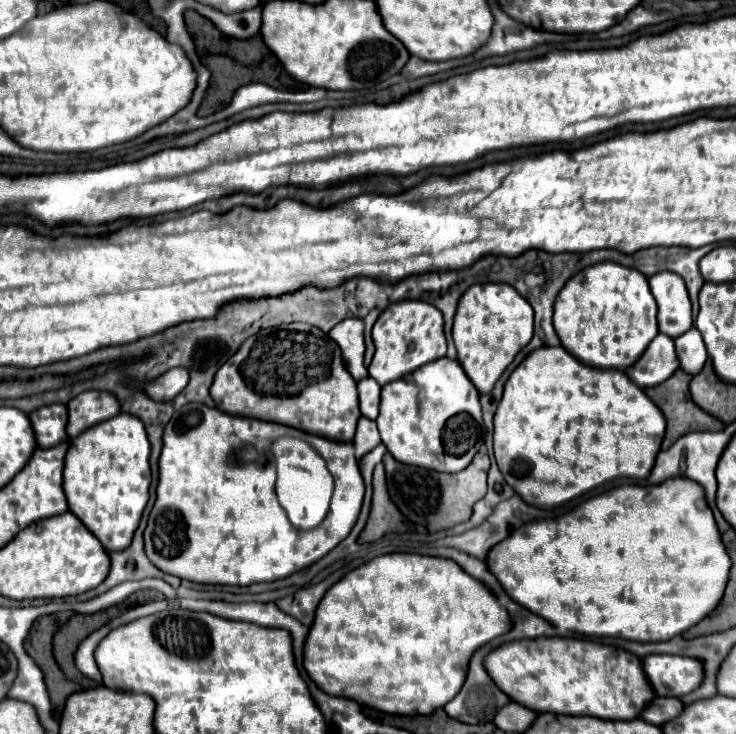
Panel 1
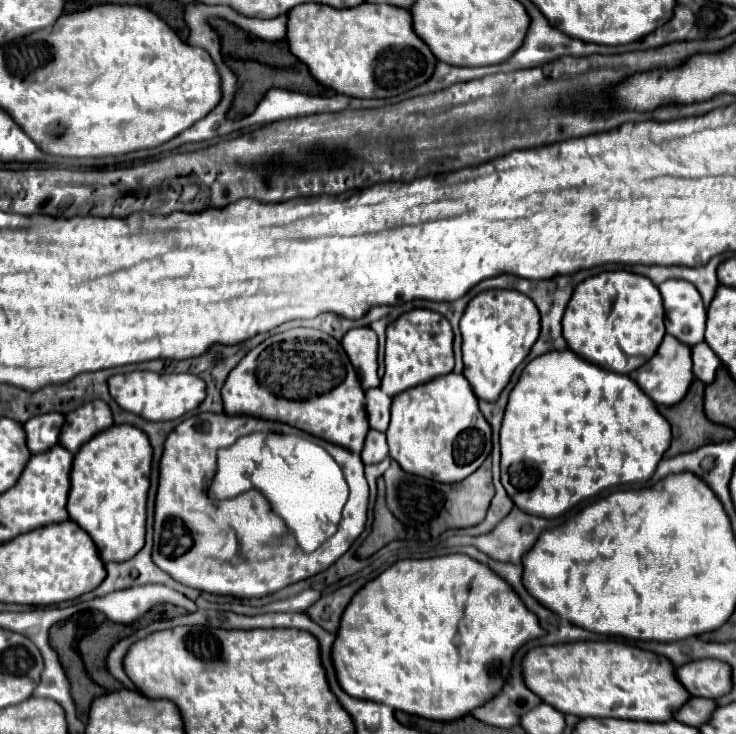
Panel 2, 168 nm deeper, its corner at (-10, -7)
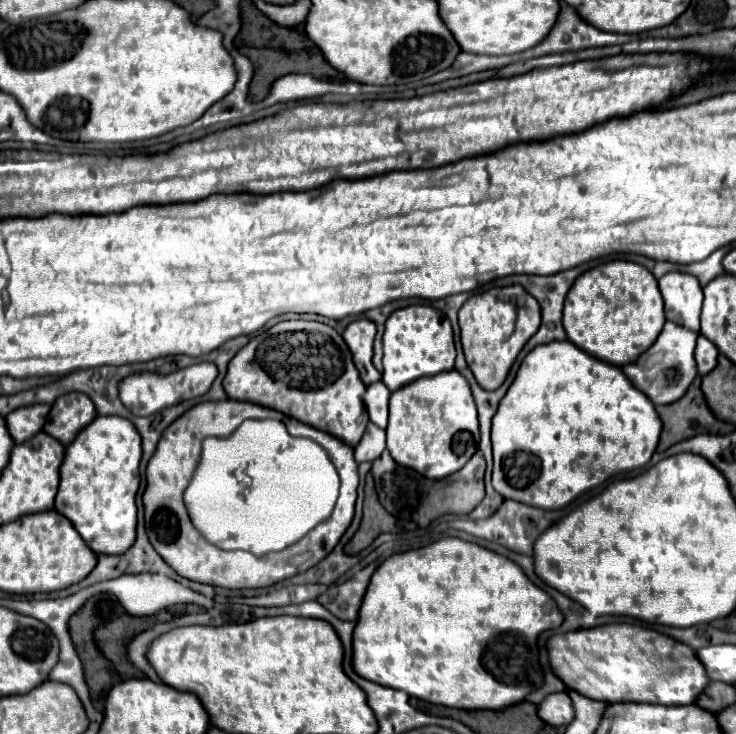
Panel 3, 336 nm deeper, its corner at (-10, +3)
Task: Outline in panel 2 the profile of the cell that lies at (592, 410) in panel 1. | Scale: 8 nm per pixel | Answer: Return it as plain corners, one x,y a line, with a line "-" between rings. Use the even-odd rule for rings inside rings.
570,349
548,351
524,367
510,393
500,429
500,481
518,509
552,519
608,487
648,481
668,449
670,439
670,423
628,375
604,371

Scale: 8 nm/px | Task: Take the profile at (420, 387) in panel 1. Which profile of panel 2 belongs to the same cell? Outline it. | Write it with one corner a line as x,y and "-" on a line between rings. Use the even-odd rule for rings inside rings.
448,373
440,379
408,389
396,395
390,412
386,431
390,457
412,475
440,483
458,483
476,471
492,451
492,429
482,417
478,399
464,375

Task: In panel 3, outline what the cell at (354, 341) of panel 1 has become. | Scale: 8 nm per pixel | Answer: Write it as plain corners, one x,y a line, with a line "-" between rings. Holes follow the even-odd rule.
370,319
352,321
342,333
346,345
350,347
350,351
354,355
354,363
356,363
356,369
360,371
364,385
380,381
380,373
372,365
374,335
376,335
376,325

